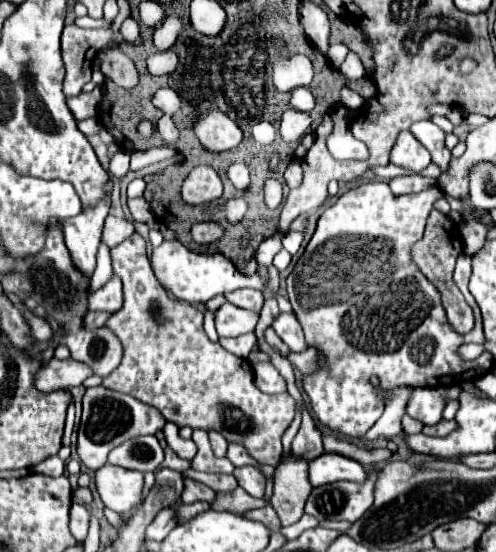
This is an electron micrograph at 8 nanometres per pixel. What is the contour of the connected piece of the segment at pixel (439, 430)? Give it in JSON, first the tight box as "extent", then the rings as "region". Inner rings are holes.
{"extent":[423,421,457,437],"region":[[[439,421],[437,425],[433,425],[433,427],[423,427],[423,433],[427,433],[427,435],[433,435],[433,437],[443,437],[443,435],[447,435],[447,433],[453,433],[457,429],[457,423],[455,421]]]}

